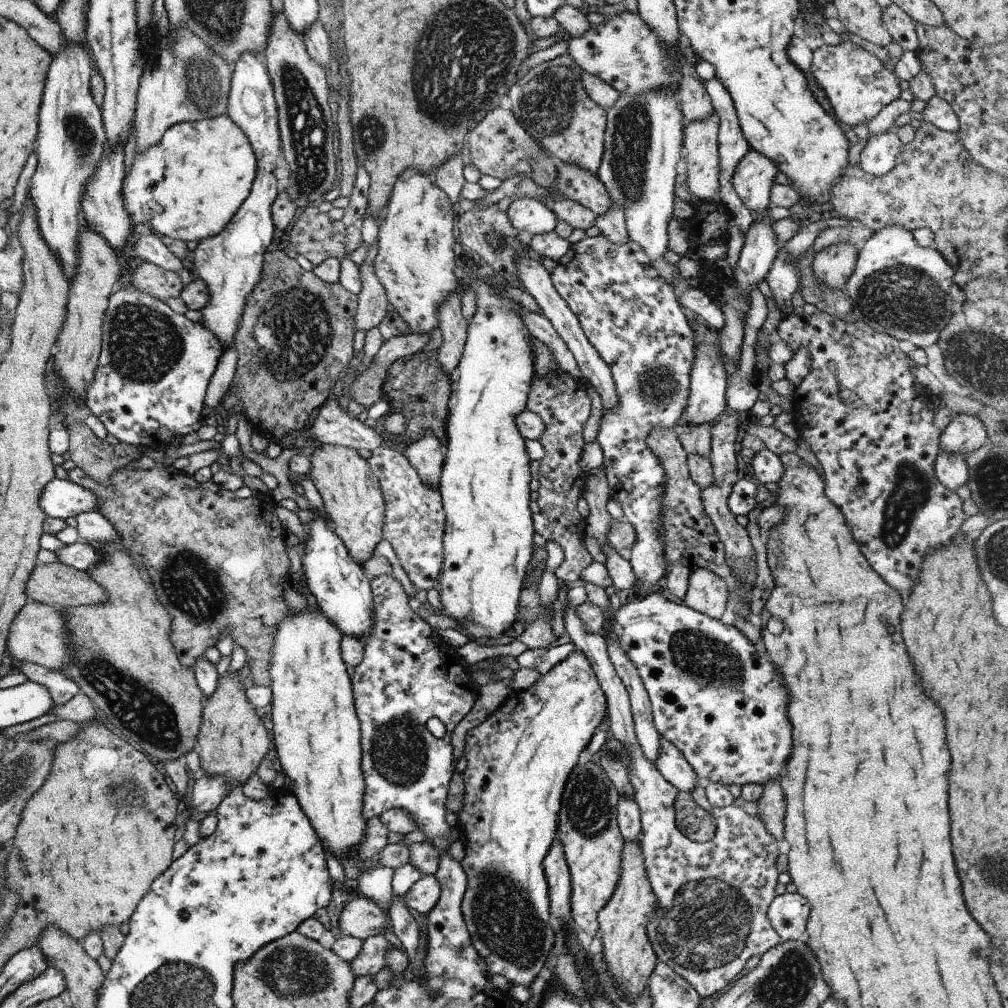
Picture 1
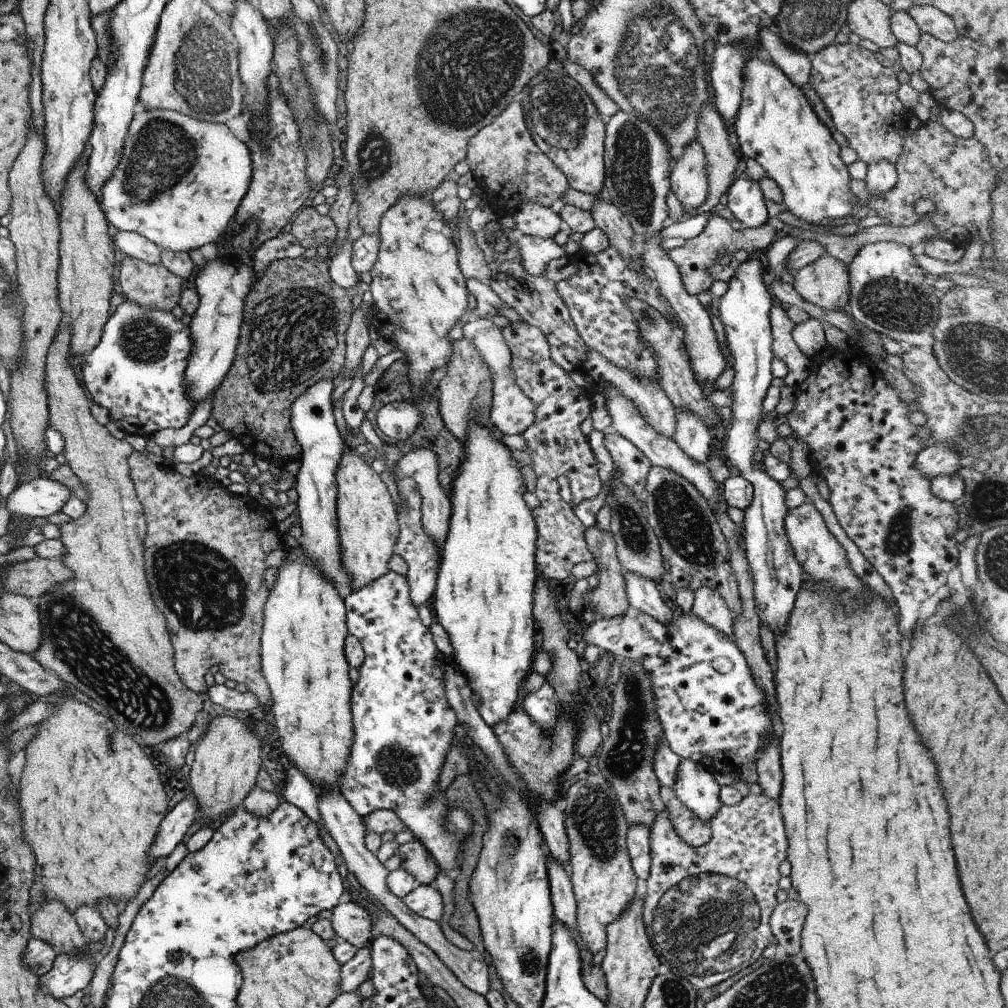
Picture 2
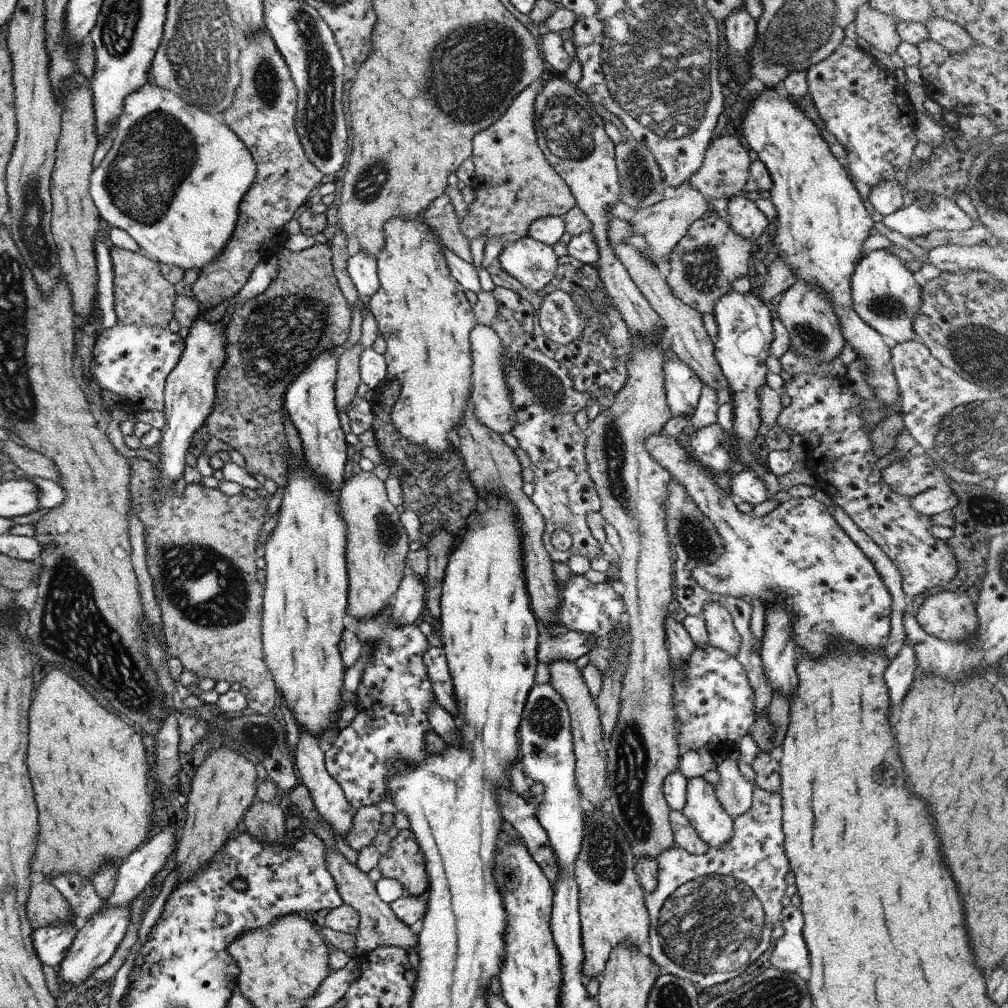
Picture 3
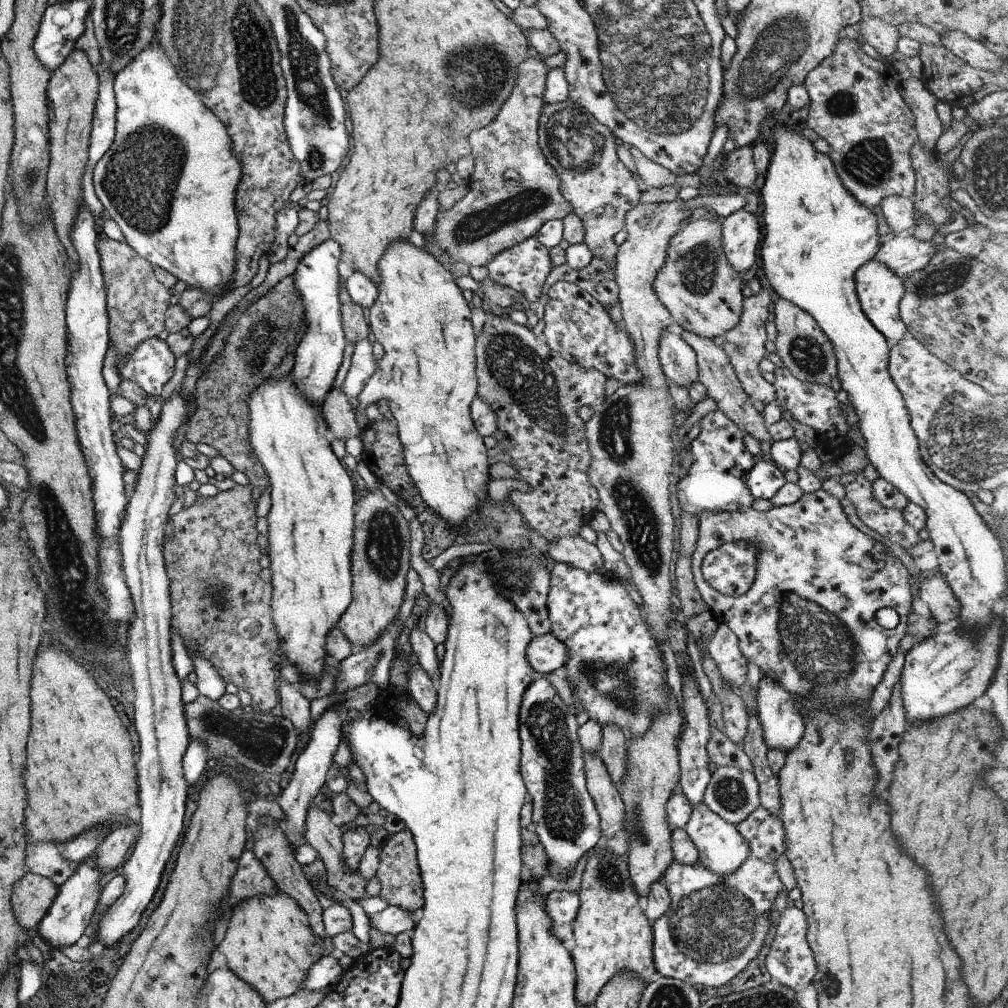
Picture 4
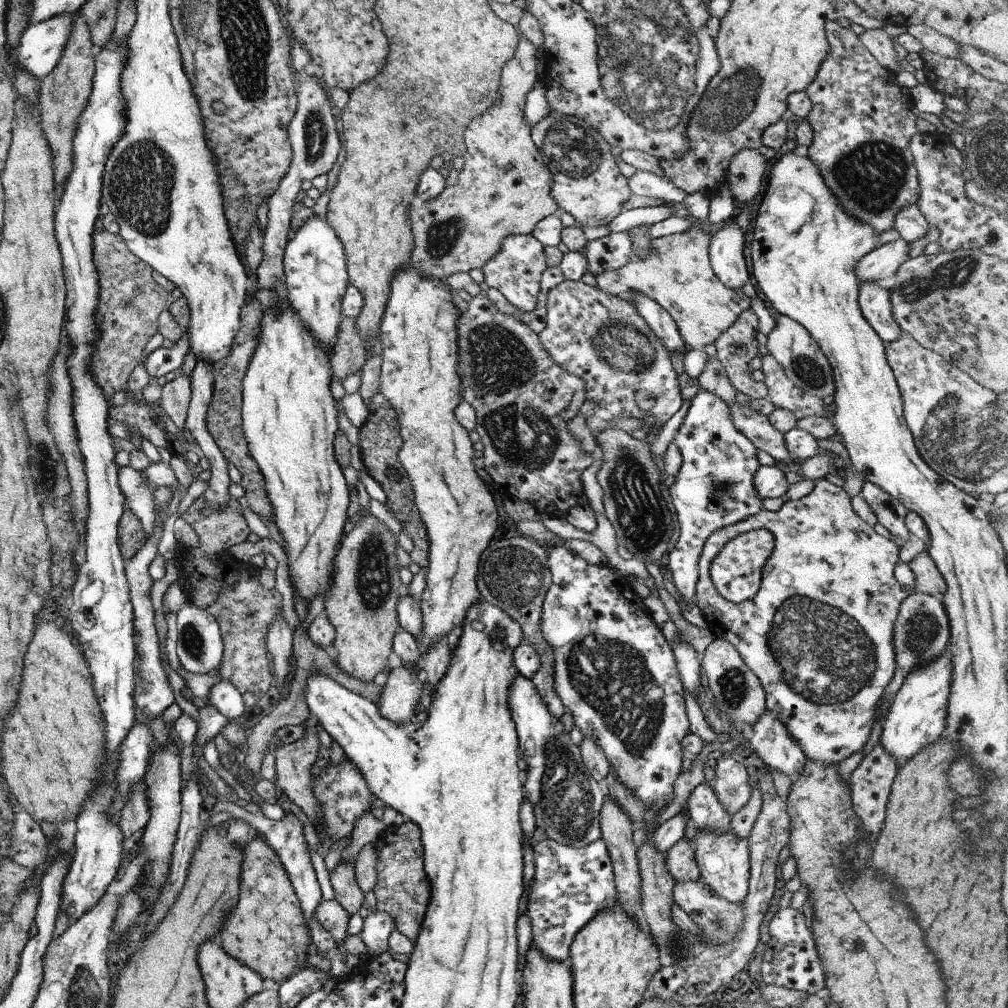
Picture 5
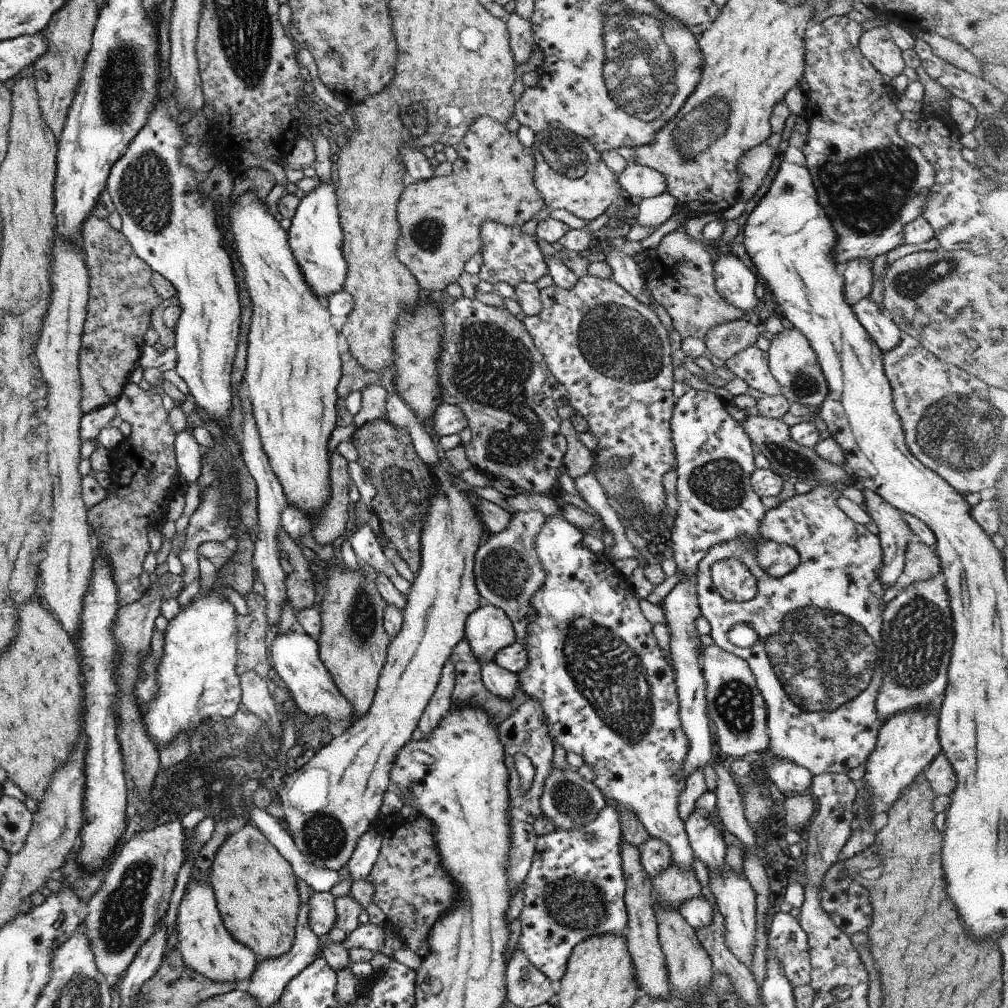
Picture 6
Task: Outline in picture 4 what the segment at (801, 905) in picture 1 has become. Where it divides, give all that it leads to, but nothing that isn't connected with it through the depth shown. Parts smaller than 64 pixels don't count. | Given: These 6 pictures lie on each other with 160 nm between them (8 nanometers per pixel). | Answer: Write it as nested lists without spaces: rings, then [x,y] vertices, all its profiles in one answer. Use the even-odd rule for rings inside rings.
[[[785,908],[779,915],[775,936],[769,943],[769,950],[764,958],[765,970],[770,978],[777,979],[793,990],[806,987],[816,973],[814,958],[805,938],[806,928],[806,918],[802,909]]]

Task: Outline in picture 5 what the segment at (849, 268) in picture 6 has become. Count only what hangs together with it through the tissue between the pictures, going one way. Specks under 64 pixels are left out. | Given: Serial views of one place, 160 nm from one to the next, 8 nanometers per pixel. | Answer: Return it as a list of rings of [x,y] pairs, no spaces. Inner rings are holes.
[[[897,238],[862,256],[854,268],[858,284],[863,281],[877,282],[879,278],[893,278],[903,261],[909,259],[907,245],[908,242]]]

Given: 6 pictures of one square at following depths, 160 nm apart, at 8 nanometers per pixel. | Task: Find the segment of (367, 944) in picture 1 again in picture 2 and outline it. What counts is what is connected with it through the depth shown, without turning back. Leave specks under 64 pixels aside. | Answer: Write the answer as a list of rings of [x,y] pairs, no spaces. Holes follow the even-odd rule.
[[[369,944],[357,949],[351,960],[339,968],[339,994],[355,991],[358,986],[368,980],[371,970]]]

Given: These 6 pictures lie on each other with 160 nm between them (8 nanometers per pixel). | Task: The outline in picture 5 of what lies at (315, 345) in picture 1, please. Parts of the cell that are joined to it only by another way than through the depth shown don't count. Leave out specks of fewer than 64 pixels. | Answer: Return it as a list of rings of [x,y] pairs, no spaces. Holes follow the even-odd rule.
[[[249,297],[242,305],[239,312],[239,330],[237,330],[237,334],[233,338],[229,356],[225,358],[225,362],[221,364],[219,370],[213,374],[211,402],[207,406],[205,427],[222,458],[229,460],[239,472],[241,476],[239,486],[243,488],[240,495],[246,499],[247,507],[259,519],[273,522],[273,508],[271,508],[271,502],[267,498],[265,482],[263,482],[257,464],[255,464],[253,458],[249,455],[247,444],[242,434],[242,421],[240,418],[242,379],[245,375],[247,364],[249,364],[249,358],[251,358],[253,350],[255,350],[255,344],[257,344],[261,314],[263,314],[263,307],[253,297]]]

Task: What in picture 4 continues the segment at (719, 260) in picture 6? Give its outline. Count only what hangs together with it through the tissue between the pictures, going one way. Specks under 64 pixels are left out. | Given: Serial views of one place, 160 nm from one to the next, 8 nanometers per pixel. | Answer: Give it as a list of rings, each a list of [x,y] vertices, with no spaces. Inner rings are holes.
[[[741,207],[731,212],[721,223],[721,248],[730,267],[743,275],[754,264],[755,250],[761,238],[759,222],[753,213]]]

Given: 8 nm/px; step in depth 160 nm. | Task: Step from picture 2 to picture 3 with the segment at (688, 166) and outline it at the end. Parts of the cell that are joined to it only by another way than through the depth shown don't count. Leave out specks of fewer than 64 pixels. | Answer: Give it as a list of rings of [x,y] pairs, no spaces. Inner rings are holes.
[[[683,181],[653,206],[632,209],[621,201],[617,201],[614,205],[608,206],[608,212],[611,216],[619,217],[628,222],[633,234],[643,236],[649,247],[643,254],[654,264],[654,257],[665,256],[665,258],[668,258],[669,252],[687,232],[689,225],[700,219],[707,210],[707,204],[708,201],[700,192],[697,192],[687,181]]]

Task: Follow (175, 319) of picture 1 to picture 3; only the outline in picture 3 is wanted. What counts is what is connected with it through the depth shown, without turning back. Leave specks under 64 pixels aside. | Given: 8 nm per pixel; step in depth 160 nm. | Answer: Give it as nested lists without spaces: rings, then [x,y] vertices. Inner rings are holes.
[[[115,323],[98,332],[92,346],[88,380],[97,390],[117,394],[129,411],[164,409],[164,382],[183,350],[182,339],[168,327]]]

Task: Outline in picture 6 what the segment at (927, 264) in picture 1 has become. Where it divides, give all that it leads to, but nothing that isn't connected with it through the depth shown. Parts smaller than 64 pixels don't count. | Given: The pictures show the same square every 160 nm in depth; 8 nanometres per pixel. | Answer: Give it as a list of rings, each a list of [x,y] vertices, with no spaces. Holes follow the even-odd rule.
[[[861,298],[855,305],[850,306],[857,322],[878,350],[885,353],[899,343],[901,332],[890,319],[889,314],[880,305],[871,302],[869,298]]]

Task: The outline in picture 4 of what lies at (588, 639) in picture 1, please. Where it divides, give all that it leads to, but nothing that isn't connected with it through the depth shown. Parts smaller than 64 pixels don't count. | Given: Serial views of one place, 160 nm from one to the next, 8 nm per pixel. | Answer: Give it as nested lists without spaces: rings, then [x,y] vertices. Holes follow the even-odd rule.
[[[761,805],[754,808],[741,822],[736,824],[737,832],[747,841],[749,854],[732,872],[719,876],[701,863],[679,864],[673,860],[664,870],[659,880],[669,895],[669,906],[652,924],[652,959],[654,970],[662,977],[671,977],[688,985],[721,986],[739,974],[751,958],[762,950],[767,936],[767,928],[772,924],[769,912],[779,892],[785,888],[775,873],[775,858],[785,852],[784,830],[779,816],[765,810]]]

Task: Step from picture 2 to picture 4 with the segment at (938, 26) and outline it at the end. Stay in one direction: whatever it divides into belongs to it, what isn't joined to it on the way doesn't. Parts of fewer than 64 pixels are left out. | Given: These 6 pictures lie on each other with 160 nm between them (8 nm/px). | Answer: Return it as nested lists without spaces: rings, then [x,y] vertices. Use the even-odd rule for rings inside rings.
[[[955,29],[942,32],[940,34],[940,43],[951,54],[965,61],[969,66],[978,69],[996,72],[997,69],[1003,68],[1003,64],[1005,64],[1003,60],[988,48],[985,48],[983,44]]]

